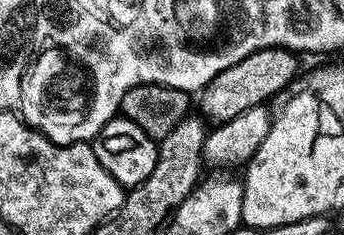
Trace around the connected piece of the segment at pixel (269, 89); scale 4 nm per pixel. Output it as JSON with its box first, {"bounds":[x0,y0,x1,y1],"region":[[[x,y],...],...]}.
{"bounds":[200,48,298,124],"region":[[[266,48],[256,50],[251,56],[239,60],[239,64],[231,64],[219,76],[212,78],[200,91],[202,119],[213,124],[229,122],[235,116],[245,114],[247,108],[262,105],[272,94],[277,94],[293,77],[296,79],[298,55],[291,50],[278,50]]]}

